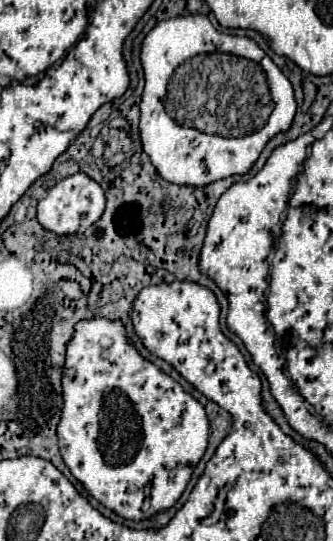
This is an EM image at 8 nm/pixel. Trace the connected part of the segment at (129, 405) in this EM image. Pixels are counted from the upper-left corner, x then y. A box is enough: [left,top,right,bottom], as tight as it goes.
[58,316,210,520]

